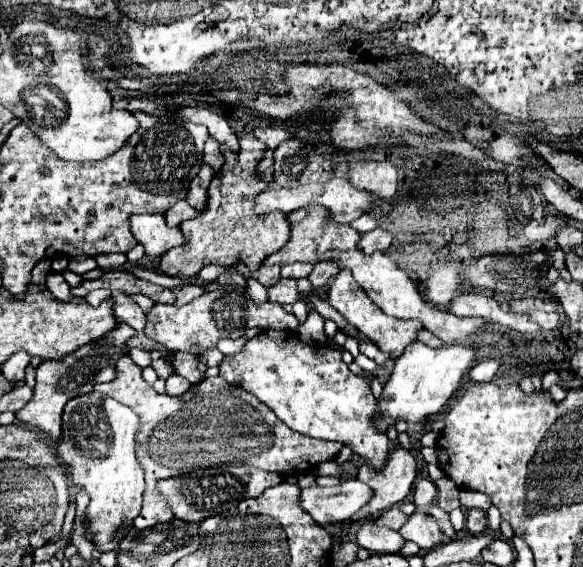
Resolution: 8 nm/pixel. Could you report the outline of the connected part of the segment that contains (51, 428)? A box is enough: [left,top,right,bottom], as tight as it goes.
[16,323,136,441]

